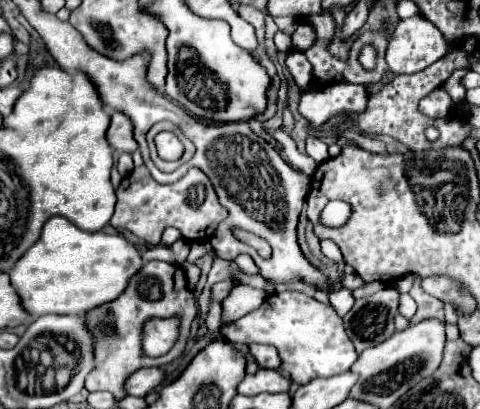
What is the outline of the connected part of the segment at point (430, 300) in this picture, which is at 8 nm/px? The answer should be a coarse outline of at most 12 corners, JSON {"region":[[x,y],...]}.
{"region":[[413,275],[409,295],[419,305],[411,325],[425,319],[443,321],[443,303],[423,291]]}

